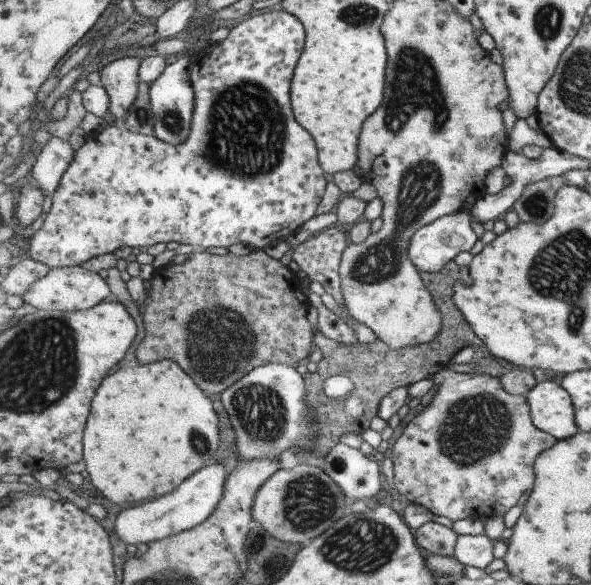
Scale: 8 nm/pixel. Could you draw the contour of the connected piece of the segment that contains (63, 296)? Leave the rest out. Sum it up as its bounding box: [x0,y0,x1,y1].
[19,265,112,312]

